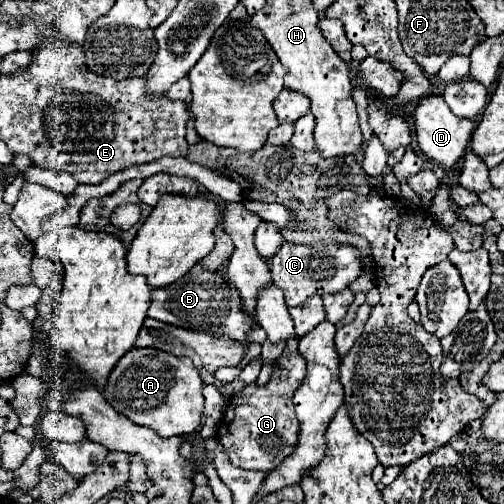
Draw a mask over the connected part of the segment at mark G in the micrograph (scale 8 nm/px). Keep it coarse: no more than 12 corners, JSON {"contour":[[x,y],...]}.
{"contour":[[281,355],[265,385],[233,395],[219,441],[235,467],[269,473],[293,453],[291,397],[305,377]]}

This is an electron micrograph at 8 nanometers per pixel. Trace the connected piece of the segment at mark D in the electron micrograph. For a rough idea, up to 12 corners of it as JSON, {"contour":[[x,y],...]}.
{"contour":[[441,95],[415,107],[419,149],[453,167],[475,123],[453,115]]}

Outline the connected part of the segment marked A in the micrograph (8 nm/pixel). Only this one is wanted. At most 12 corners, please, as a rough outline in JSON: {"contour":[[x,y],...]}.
{"contour":[[131,349],[103,395],[161,437],[197,431],[203,381],[159,349]]}

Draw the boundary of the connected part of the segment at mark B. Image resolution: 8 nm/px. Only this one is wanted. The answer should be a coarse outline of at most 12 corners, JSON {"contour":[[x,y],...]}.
{"contour":[[199,263],[153,289],[147,315],[247,343],[255,319],[219,271]]}

